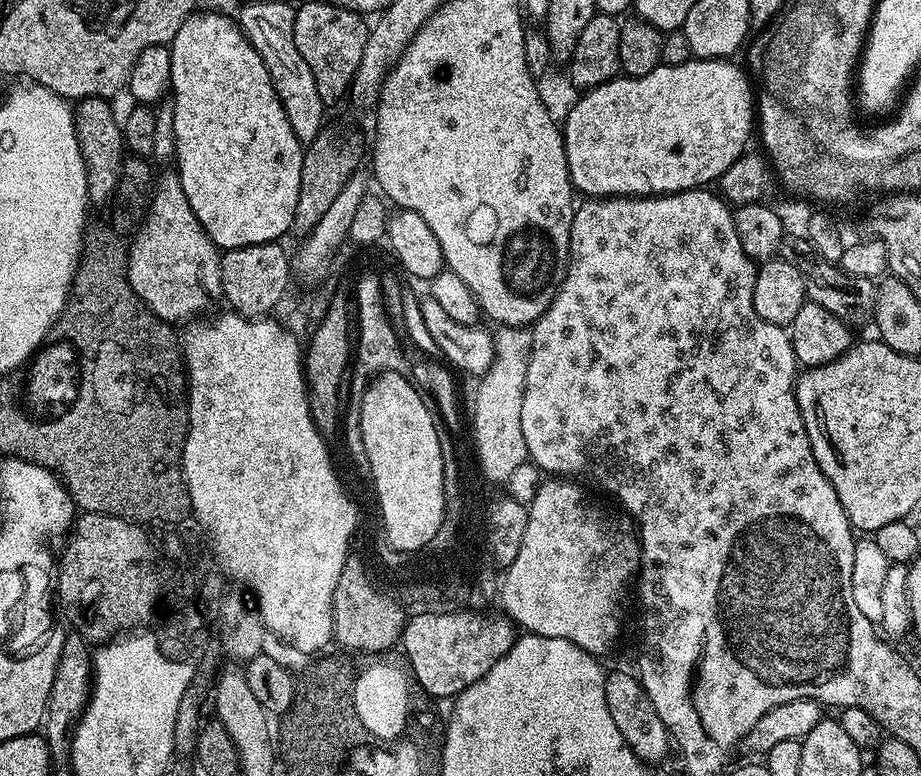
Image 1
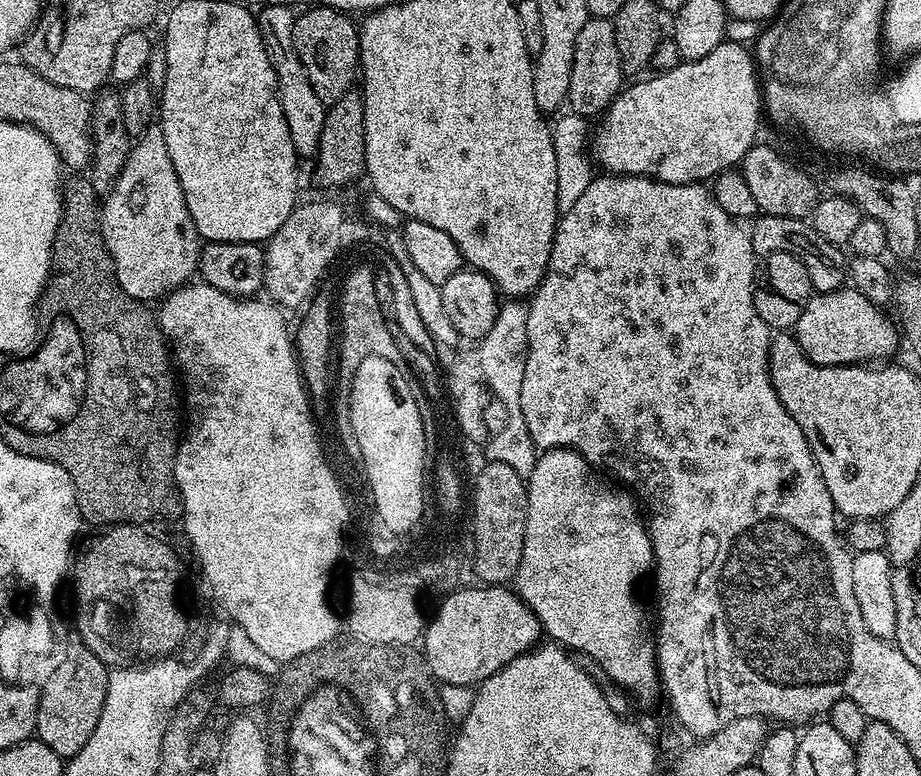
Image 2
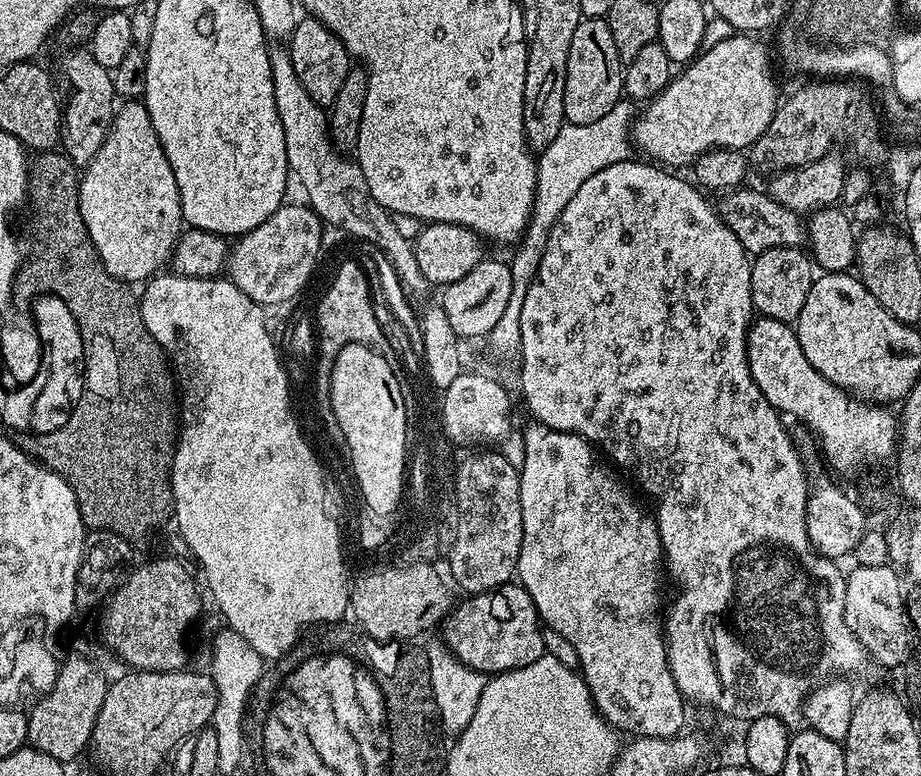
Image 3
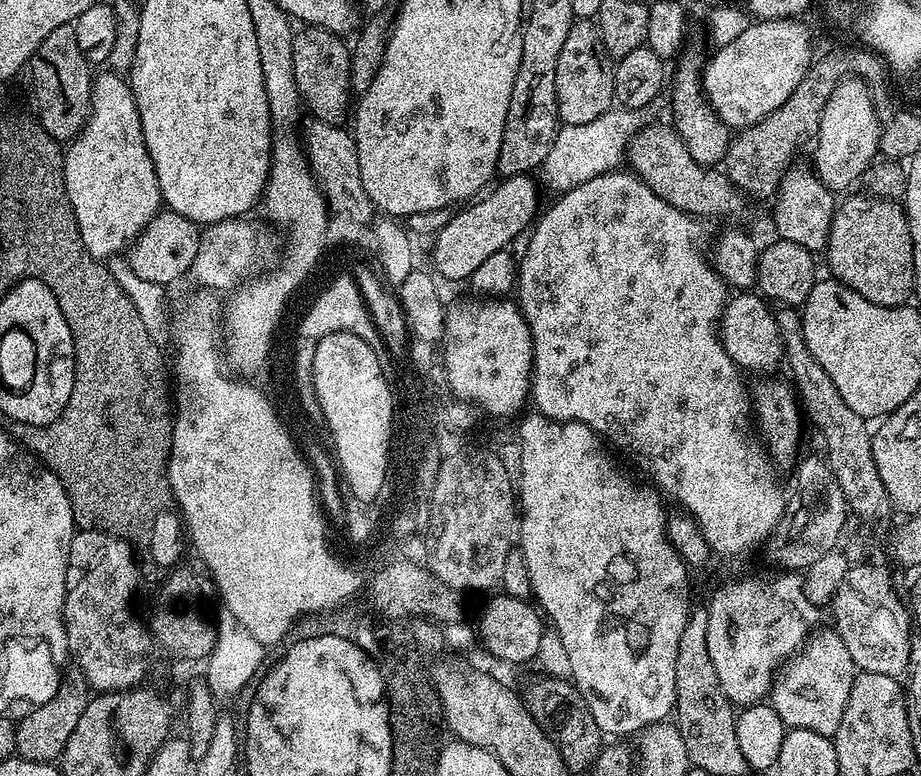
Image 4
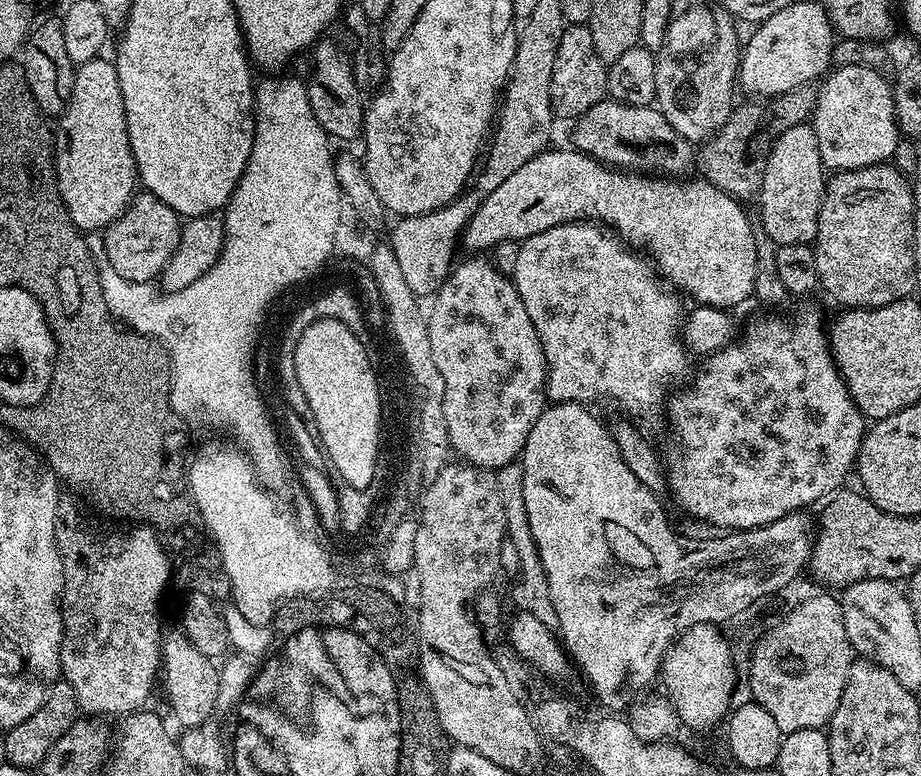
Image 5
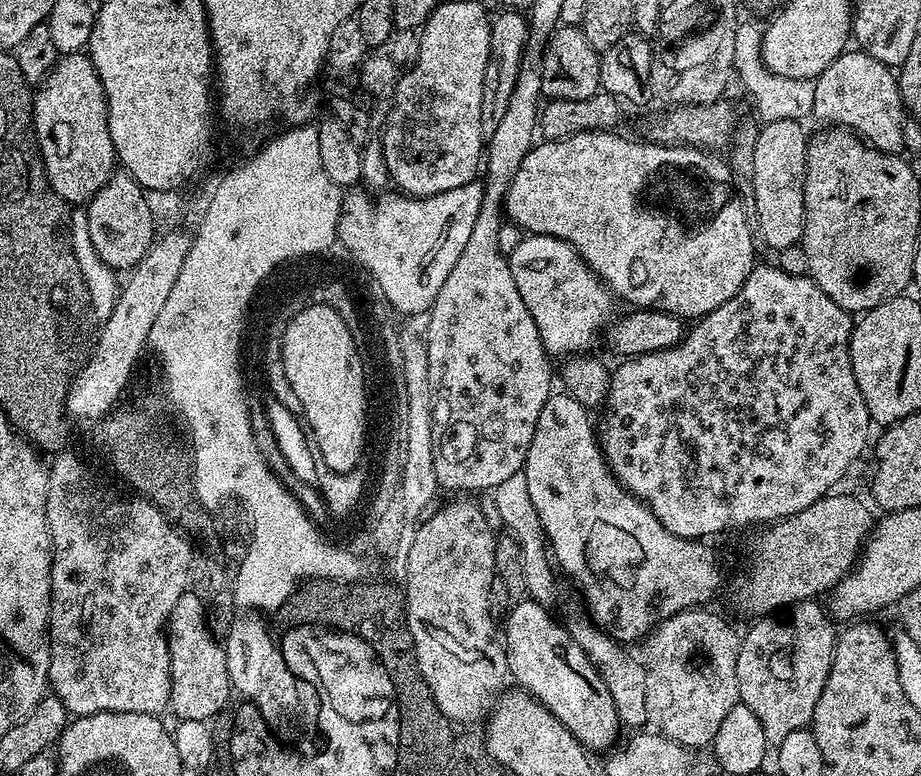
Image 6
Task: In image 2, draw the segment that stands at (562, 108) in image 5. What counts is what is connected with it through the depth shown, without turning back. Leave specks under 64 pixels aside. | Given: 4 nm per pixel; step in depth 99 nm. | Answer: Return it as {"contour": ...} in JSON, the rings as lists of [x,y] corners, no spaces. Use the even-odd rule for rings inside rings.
{"contour":[[[590,18],[578,34],[578,42],[574,42],[574,66],[570,70],[567,107],[583,118],[599,117],[612,105],[612,99],[622,91],[620,79],[620,59],[611,19]]]}

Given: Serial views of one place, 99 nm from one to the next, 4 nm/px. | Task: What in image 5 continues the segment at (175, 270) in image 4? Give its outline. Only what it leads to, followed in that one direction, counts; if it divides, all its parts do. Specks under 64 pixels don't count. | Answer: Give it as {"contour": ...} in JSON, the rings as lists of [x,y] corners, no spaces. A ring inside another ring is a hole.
{"contour":[[[137,191],[127,210],[113,224],[103,229],[104,256],[108,264],[125,280],[128,286],[148,286],[164,271],[166,262],[174,254],[180,241],[181,217],[166,202],[154,194]]]}

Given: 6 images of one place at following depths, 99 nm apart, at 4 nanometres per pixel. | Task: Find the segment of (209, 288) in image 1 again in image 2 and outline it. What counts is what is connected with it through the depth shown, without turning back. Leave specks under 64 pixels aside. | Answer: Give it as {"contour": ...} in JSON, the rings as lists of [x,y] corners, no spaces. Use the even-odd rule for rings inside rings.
{"contour":[[[153,126],[140,135],[131,145],[124,164],[127,172],[124,172],[104,214],[105,236],[116,256],[120,281],[124,288],[137,300],[156,302],[175,288],[183,288],[197,275],[202,241],[194,226],[194,218],[190,218],[190,210],[186,210],[186,194],[182,194],[182,182],[178,182],[178,174],[174,170],[174,162],[170,162],[170,150],[166,150],[166,138],[160,127]]]}

